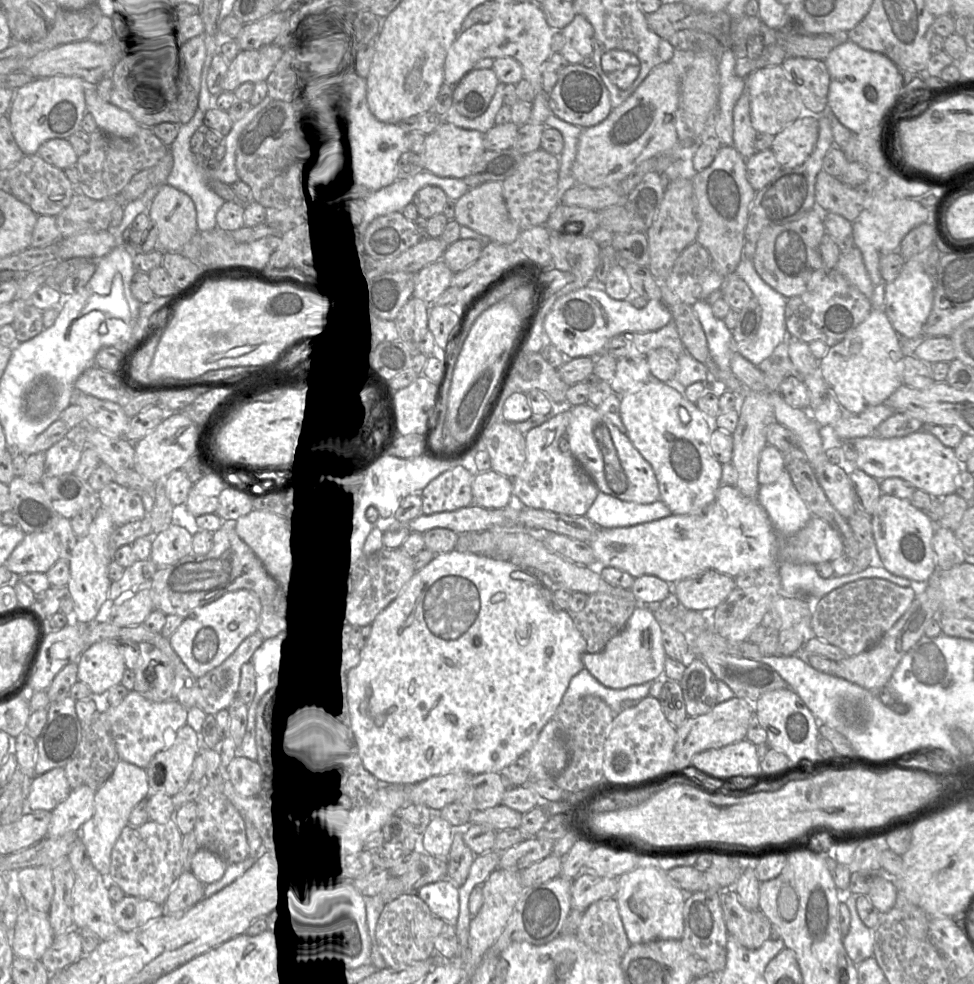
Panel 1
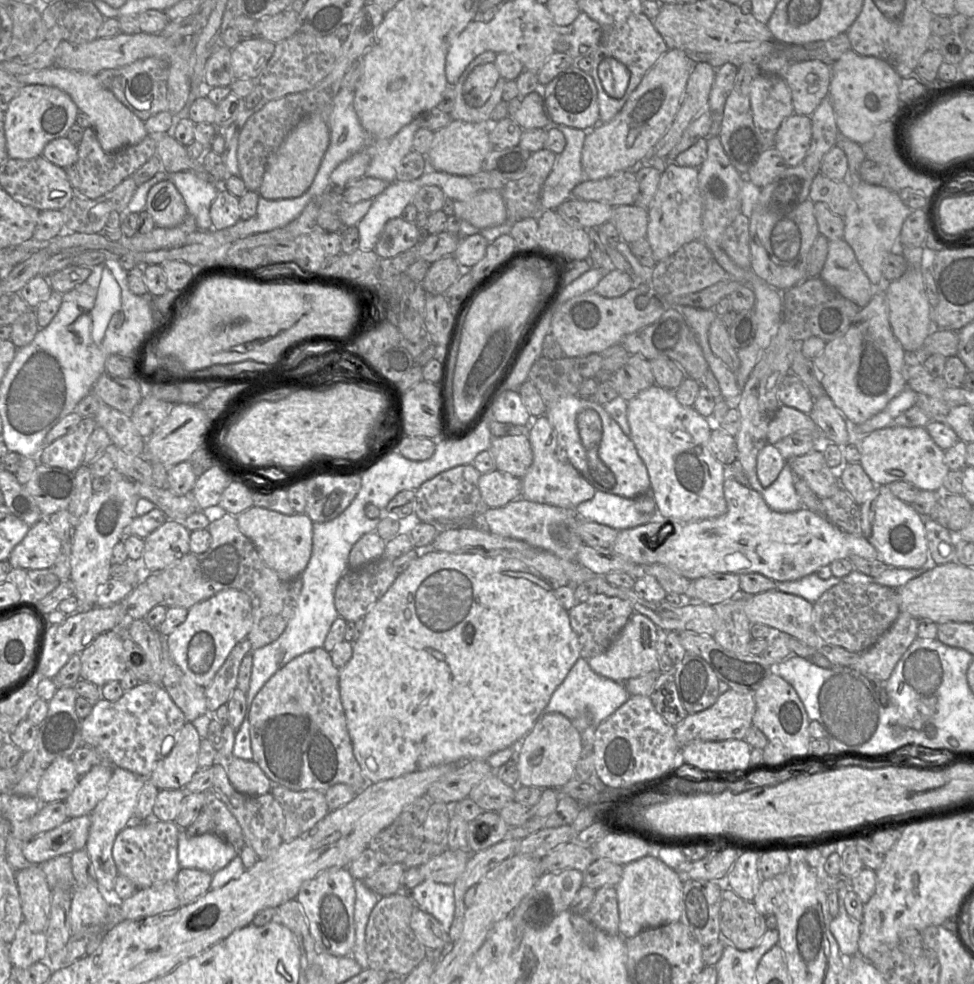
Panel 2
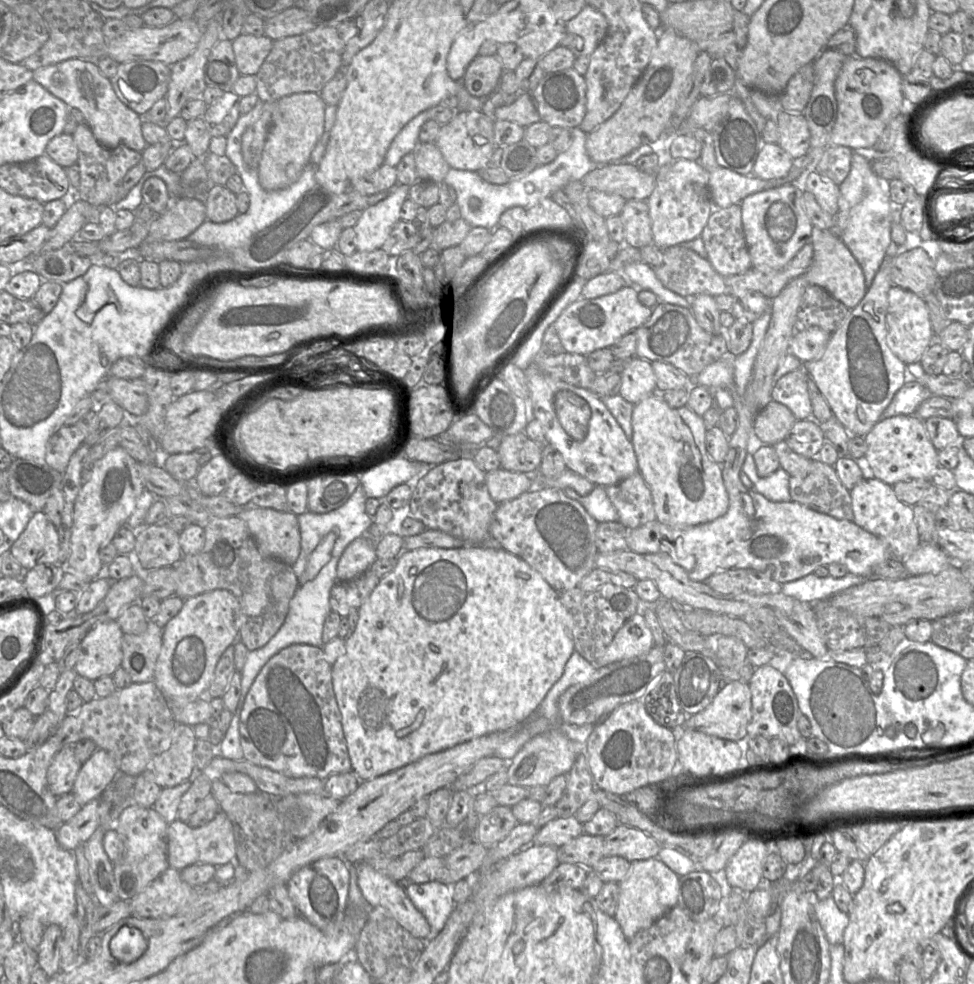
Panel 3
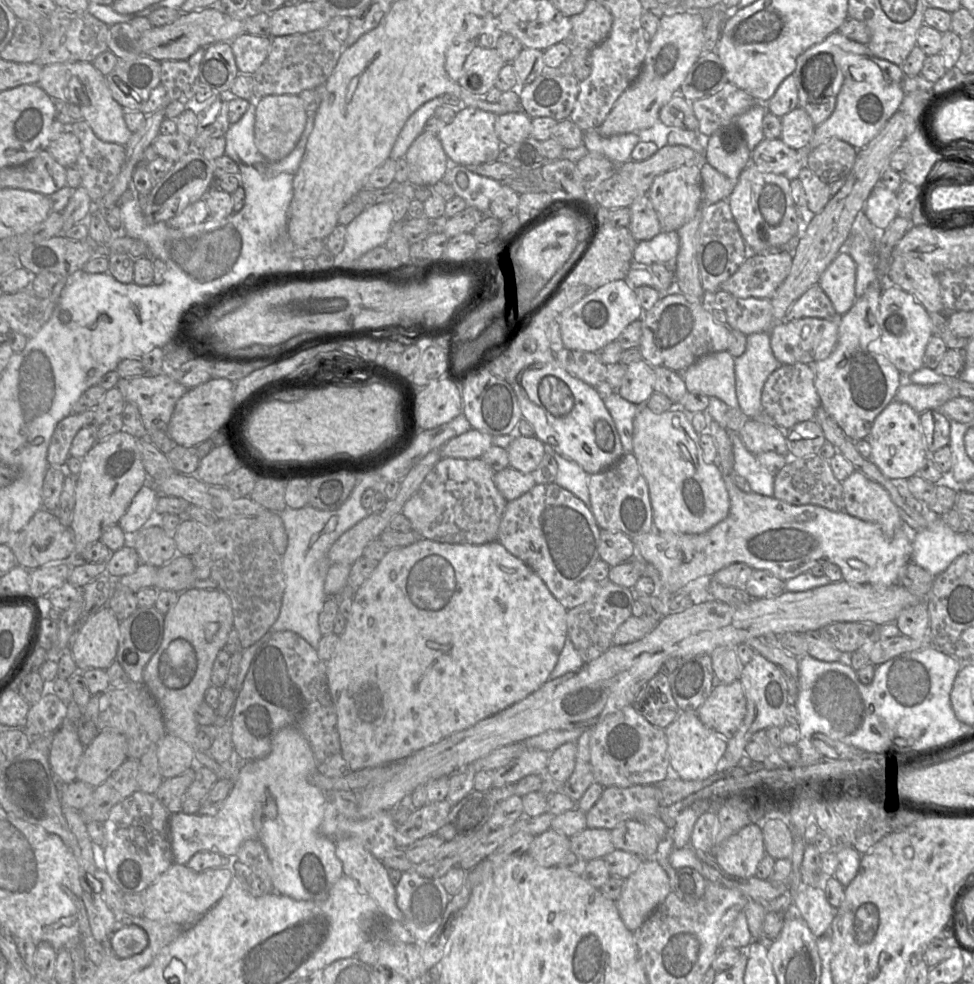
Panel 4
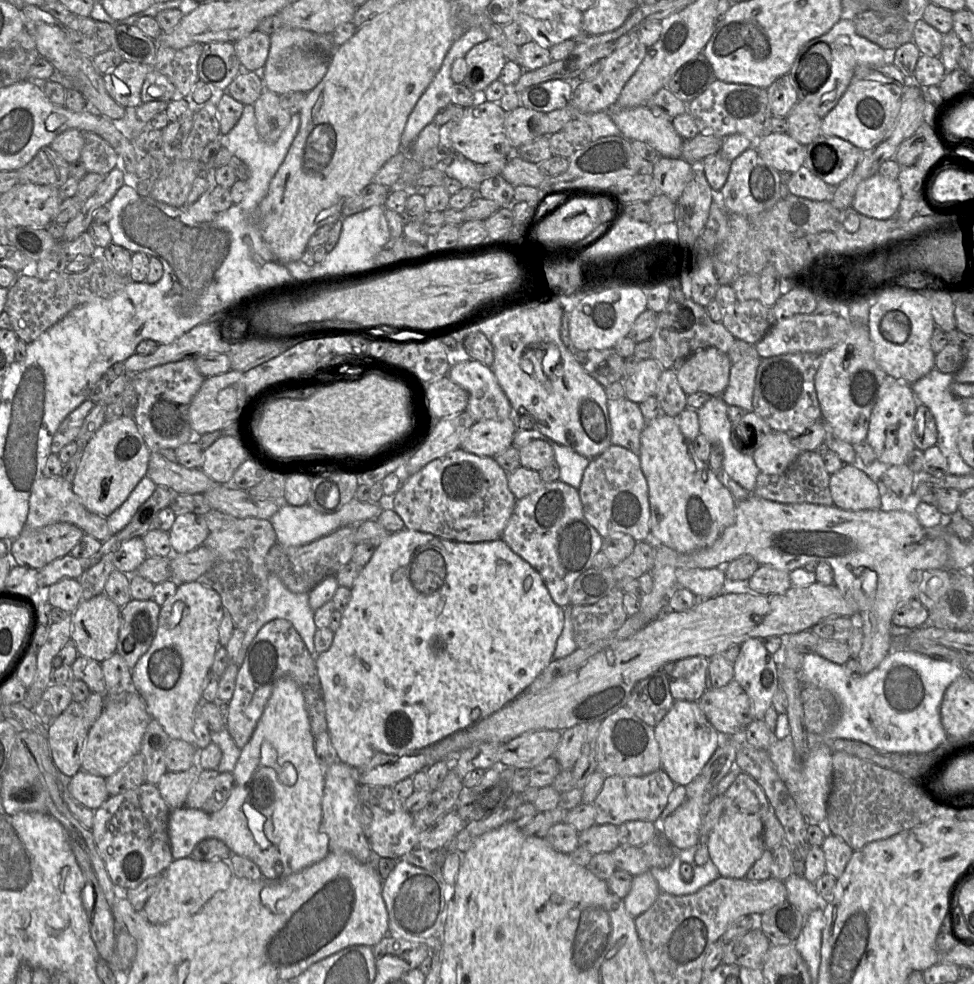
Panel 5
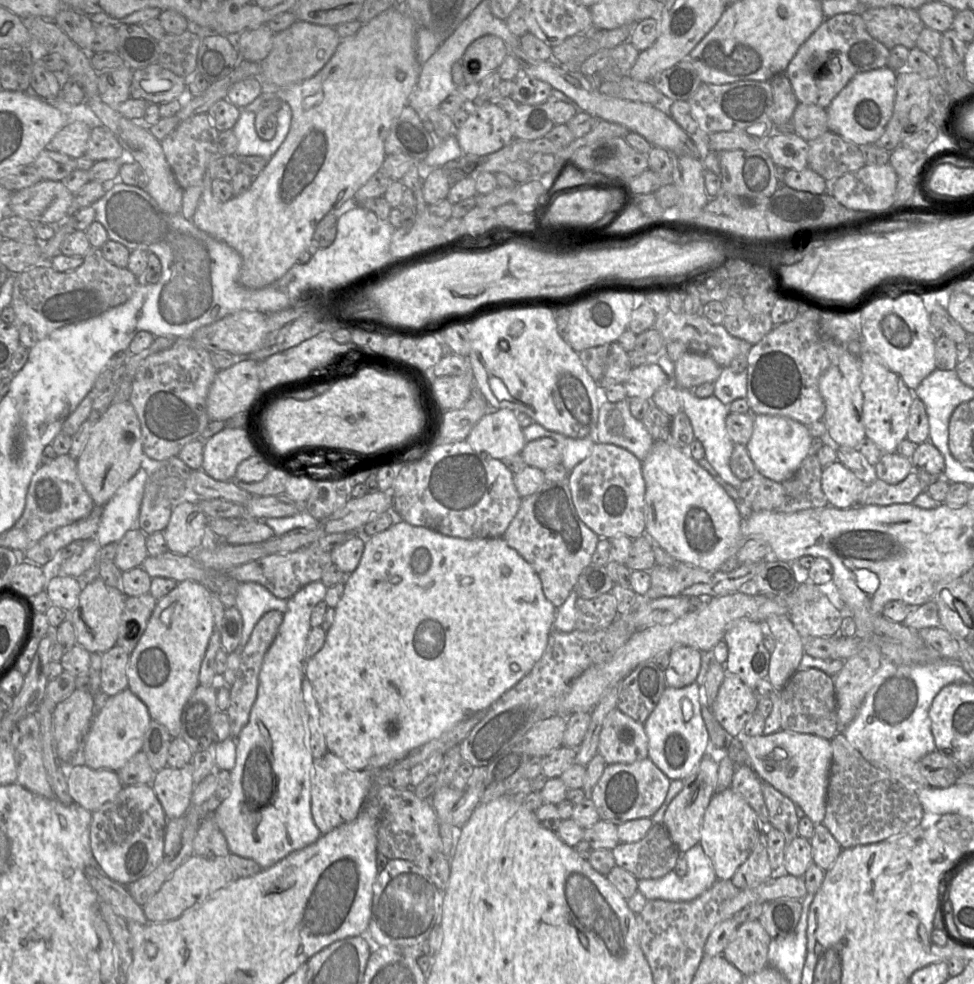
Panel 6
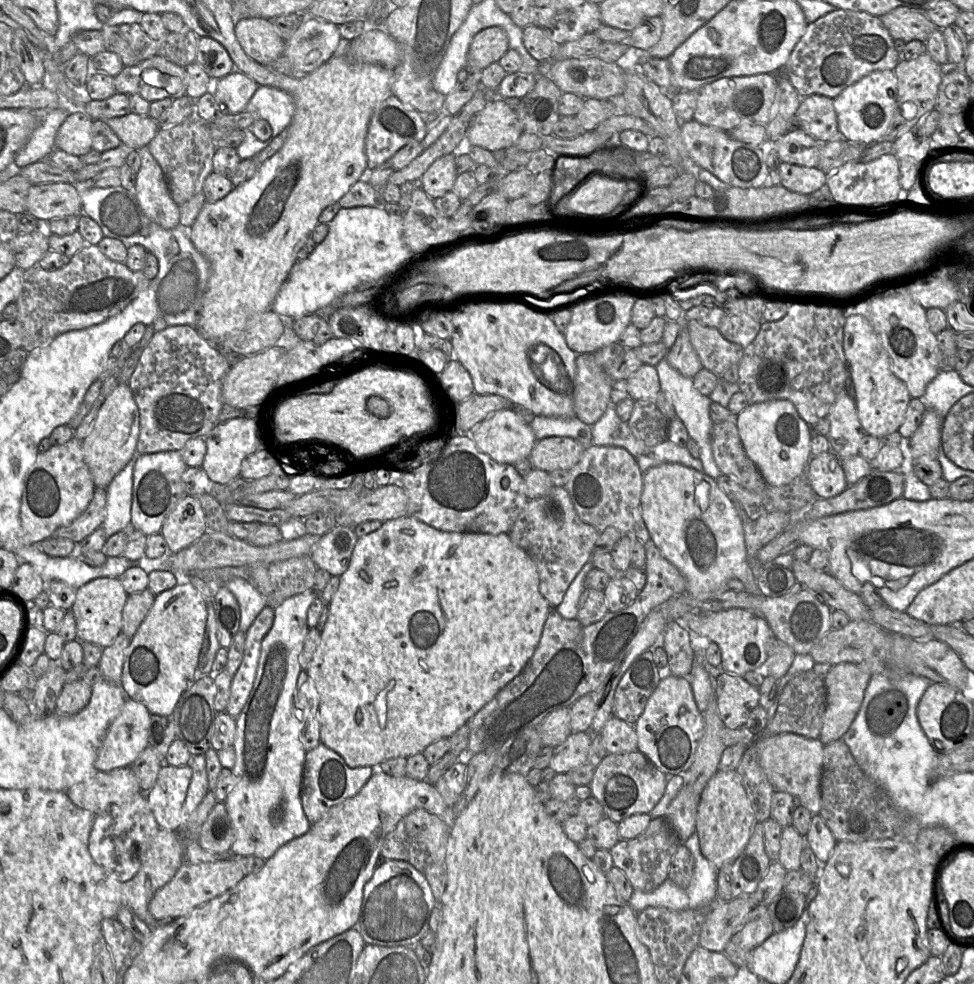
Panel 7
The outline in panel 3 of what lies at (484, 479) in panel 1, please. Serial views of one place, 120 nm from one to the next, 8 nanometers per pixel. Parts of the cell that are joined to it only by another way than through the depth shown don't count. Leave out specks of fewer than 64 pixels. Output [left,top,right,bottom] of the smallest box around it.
[485,468,537,504]

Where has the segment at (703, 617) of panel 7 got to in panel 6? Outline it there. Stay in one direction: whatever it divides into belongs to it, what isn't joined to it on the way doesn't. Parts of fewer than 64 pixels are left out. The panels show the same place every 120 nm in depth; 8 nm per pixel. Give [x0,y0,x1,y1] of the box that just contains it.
[723,620,771,689]

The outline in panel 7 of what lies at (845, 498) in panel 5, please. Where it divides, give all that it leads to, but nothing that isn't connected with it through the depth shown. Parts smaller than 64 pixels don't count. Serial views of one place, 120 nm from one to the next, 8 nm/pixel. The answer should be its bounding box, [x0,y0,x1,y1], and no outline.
[807,451,847,498]

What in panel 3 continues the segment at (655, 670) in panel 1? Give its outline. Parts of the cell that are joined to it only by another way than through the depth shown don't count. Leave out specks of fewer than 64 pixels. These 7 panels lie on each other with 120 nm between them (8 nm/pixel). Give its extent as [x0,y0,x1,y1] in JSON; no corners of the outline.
[595,612,654,667]

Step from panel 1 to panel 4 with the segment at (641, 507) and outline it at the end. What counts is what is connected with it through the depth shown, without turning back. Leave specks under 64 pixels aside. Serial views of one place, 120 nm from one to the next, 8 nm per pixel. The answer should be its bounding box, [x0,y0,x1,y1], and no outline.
[544,444,590,506]

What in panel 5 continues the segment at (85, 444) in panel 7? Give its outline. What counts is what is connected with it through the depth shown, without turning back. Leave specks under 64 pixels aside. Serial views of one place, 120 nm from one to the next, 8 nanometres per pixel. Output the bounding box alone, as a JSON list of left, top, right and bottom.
[72,417,150,517]

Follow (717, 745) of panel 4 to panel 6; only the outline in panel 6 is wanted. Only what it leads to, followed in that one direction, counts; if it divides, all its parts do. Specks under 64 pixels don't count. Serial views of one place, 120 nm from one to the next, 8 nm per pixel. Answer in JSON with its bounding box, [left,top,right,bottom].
[643,683,710,780]

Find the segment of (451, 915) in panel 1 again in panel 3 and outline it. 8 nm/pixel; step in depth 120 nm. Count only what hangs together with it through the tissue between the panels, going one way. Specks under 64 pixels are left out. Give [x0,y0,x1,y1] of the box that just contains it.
[406,880,456,940]

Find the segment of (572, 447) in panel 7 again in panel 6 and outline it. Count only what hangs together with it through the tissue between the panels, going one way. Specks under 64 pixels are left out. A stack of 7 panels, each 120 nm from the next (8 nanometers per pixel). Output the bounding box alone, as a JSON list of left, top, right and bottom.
[521,438,562,471]

